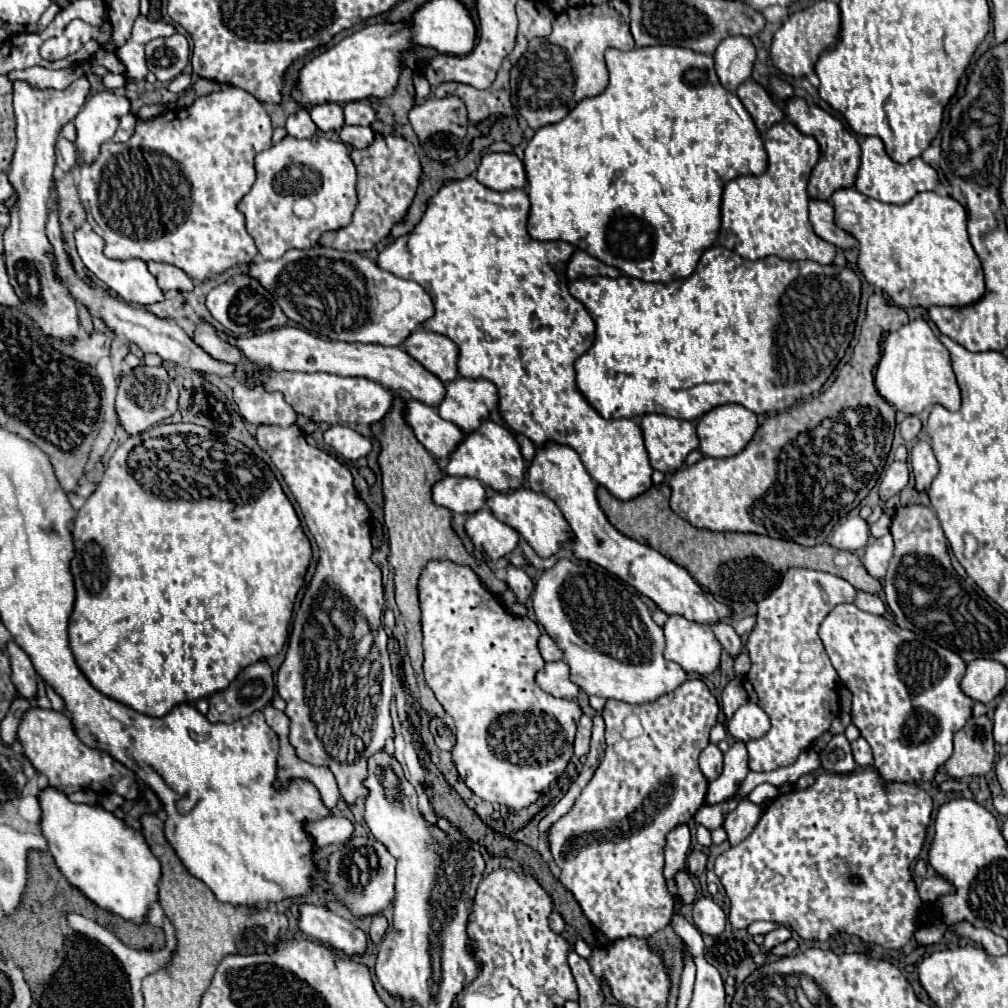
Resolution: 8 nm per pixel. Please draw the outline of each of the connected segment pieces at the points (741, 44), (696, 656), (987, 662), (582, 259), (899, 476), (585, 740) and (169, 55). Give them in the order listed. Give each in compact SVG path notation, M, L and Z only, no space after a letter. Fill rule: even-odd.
M727 37L719 43L713 59L715 71L721 85L735 93L737 87L751 77L753 61L755 61L755 47L747 37Z
M669 615L667 623L663 625L665 631L665 657L669 661L679 663L687 673L699 673L699 675L709 675L719 667L721 659L721 645L717 637L711 633L709 625L699 625L695 621L689 621L681 615Z
M975 659L967 665L961 679L961 691L979 703L991 703L1001 695L1007 683L1007 669L991 659Z
M575 249L575 253L571 255L571 259L567 263L567 277L569 277L569 281L585 279L585 277L597 277L597 275L619 277L621 273L615 267L609 267L603 261L591 257L589 253L585 253L581 249Z
M893 461L885 471L883 481L879 483L879 499L887 501L895 493L899 493L909 483L909 467L903 461Z
M583 715L579 725L577 725L577 735L575 735L575 755L583 757L589 753L589 739L591 739L591 717Z
M175 33L171 37L159 37L147 43L147 67L161 81L169 83L175 79L189 63L189 43L187 37Z

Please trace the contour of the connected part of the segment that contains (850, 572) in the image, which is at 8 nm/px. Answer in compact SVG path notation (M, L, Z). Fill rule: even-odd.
M653 485L649 491L643 495L629 499L629 501L619 501L615 499L605 487L597 489L597 501L611 521L617 531L623 535L649 545L663 553L667 559L675 561L683 569L689 571L689 575L705 589L709 589L713 595L721 595L731 601L747 603L747 601L761 601L767 597L775 585L779 585L783 573L789 567L809 567L815 571L827 571L837 577L843 577L849 581L855 589L867 591L867 593L879 593L883 587L879 579L871 577L867 569L863 569L863 563L857 555L845 553L845 565L839 567L835 563L835 555L839 553L835 547L823 543L815 547L803 547L795 545L793 541L783 541L783 539L771 539L763 535L753 535L753 533L713 533L713 531L703 531L693 527L691 523L683 521L679 515L675 515L669 509L669 485Z

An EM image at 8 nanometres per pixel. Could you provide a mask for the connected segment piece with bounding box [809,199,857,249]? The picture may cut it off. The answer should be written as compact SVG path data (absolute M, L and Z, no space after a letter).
M811 199L809 201L809 221L813 225L813 231L821 239L825 239L827 243L833 243L839 249L857 247L857 241L835 225L835 221L833 221L833 205L829 201Z

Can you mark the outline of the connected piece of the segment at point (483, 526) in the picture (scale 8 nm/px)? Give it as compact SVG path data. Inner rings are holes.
M487 507L467 517L465 533L477 549L483 549L489 555L489 559L505 557L519 541L519 533L509 525L503 525L503 521L499 521Z

